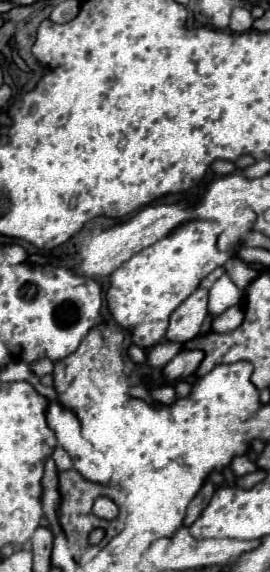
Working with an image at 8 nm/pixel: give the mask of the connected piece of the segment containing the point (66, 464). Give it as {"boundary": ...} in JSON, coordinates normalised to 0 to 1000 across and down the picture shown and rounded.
{"boundary":[[[215,781],[215,785],[200,788],[193,802],[207,806],[207,816],[215,816],[222,823],[252,823],[252,820],[267,820],[267,816],[274,816],[274,809],[267,809],[259,795],[252,795],[252,792],[244,792],[230,781]]]}

